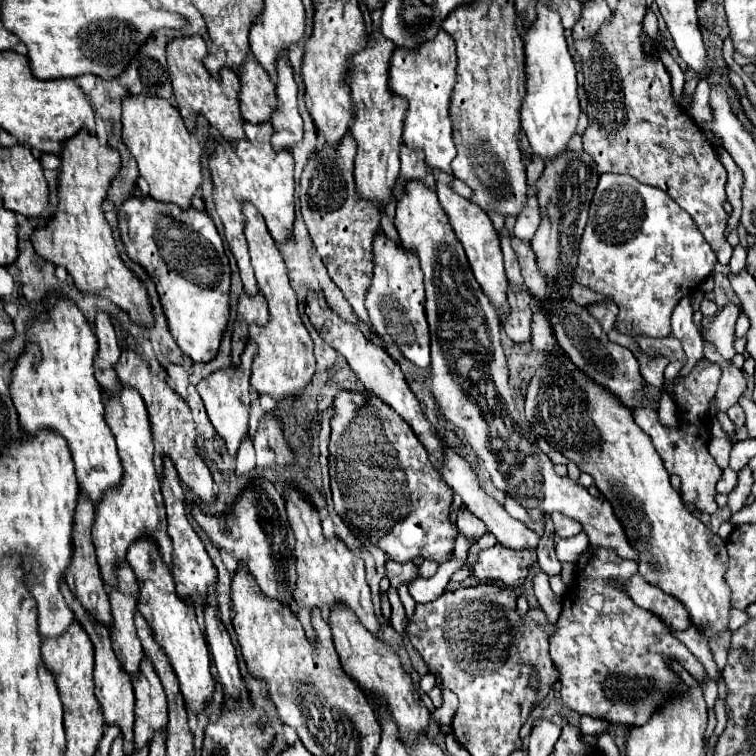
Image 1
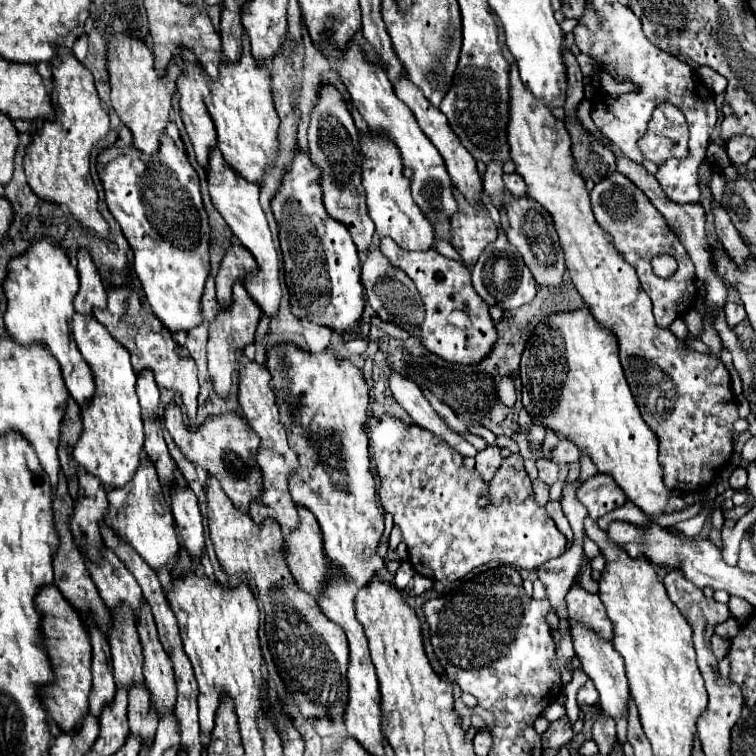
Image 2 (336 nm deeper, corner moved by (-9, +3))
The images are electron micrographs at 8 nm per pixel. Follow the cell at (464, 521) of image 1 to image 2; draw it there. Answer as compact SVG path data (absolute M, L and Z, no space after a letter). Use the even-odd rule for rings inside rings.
M498 444L486 446L484 450L480 450L476 454L476 468L478 468L478 472L482 474L484 480L492 480L500 462L502 462L502 456L500 456L500 446Z

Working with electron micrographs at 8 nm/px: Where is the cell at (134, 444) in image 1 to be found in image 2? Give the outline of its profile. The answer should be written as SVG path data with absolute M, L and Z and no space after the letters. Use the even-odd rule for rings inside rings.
M74 314L72 336L88 362L96 384L94 398L90 398L86 406L80 406L82 438L78 438L78 446L74 446L74 460L84 470L98 476L104 486L120 488L132 480L144 452L144 428L130 354L122 344L110 338L110 332L96 318L86 318L84 314Z

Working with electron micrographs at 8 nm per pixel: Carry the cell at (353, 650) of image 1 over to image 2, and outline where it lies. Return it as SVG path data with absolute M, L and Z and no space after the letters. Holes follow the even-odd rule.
M298 508L300 524L286 534L286 562L298 586L316 596L328 576L328 562L322 554L322 532L310 510Z

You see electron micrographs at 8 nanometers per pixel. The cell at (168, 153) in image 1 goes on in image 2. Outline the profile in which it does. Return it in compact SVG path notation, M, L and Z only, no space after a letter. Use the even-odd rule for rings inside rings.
M114 34L110 36L106 44L106 68L110 74L110 88L112 88L112 106L120 120L130 128L132 132L132 144L144 154L154 154L158 150L160 134L166 130L168 114L172 108L172 96L176 92L174 82L182 74L182 68L178 62L172 62L166 68L164 76L158 76L154 70L152 52L146 48L146 44L138 38Z

